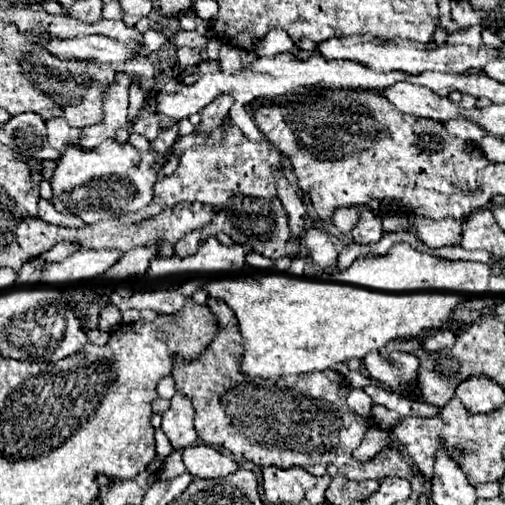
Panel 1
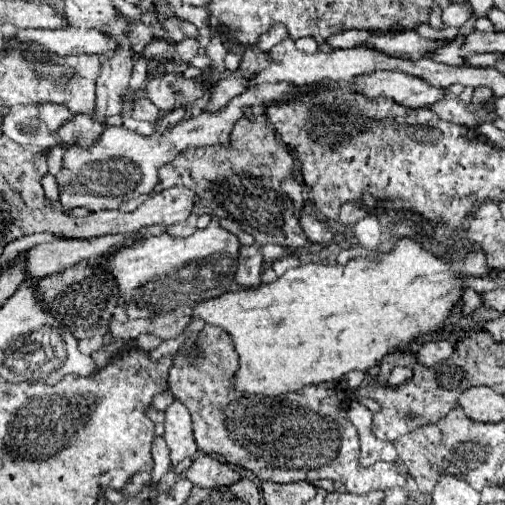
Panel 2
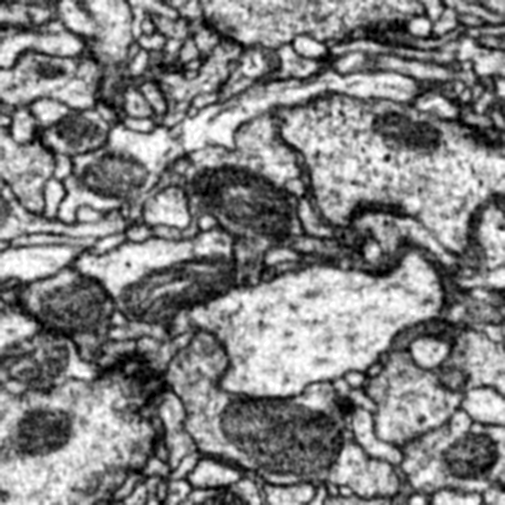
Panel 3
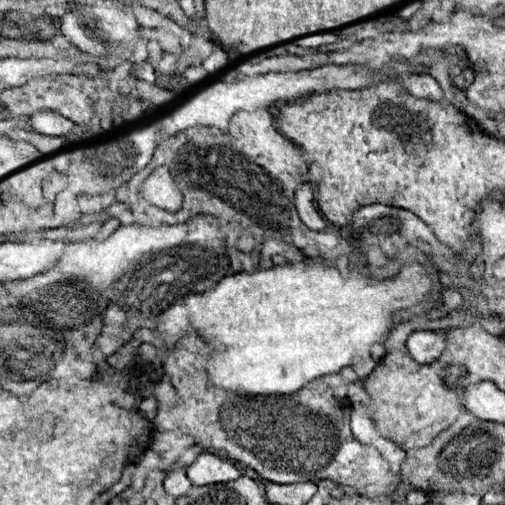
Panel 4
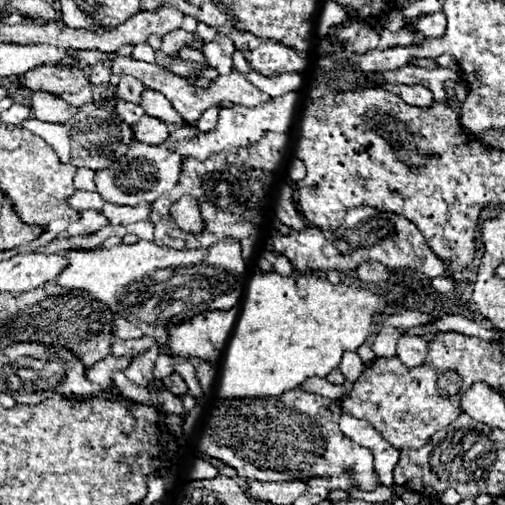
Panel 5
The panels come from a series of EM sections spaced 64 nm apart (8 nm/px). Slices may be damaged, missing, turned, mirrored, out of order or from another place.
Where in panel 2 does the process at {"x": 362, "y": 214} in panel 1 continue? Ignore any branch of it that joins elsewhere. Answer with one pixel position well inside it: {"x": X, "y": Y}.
{"x": 367, "y": 231}

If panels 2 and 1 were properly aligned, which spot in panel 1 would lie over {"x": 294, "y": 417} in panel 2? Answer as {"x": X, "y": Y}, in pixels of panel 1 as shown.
{"x": 294, "y": 404}

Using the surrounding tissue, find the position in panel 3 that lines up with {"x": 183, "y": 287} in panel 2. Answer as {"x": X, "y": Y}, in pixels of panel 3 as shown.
{"x": 183, "y": 287}

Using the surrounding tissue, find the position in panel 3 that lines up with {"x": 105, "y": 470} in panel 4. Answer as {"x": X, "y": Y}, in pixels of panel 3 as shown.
{"x": 108, "y": 477}

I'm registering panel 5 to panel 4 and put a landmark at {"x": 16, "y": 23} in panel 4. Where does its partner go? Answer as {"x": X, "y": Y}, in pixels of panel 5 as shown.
{"x": 17, "y": 10}

